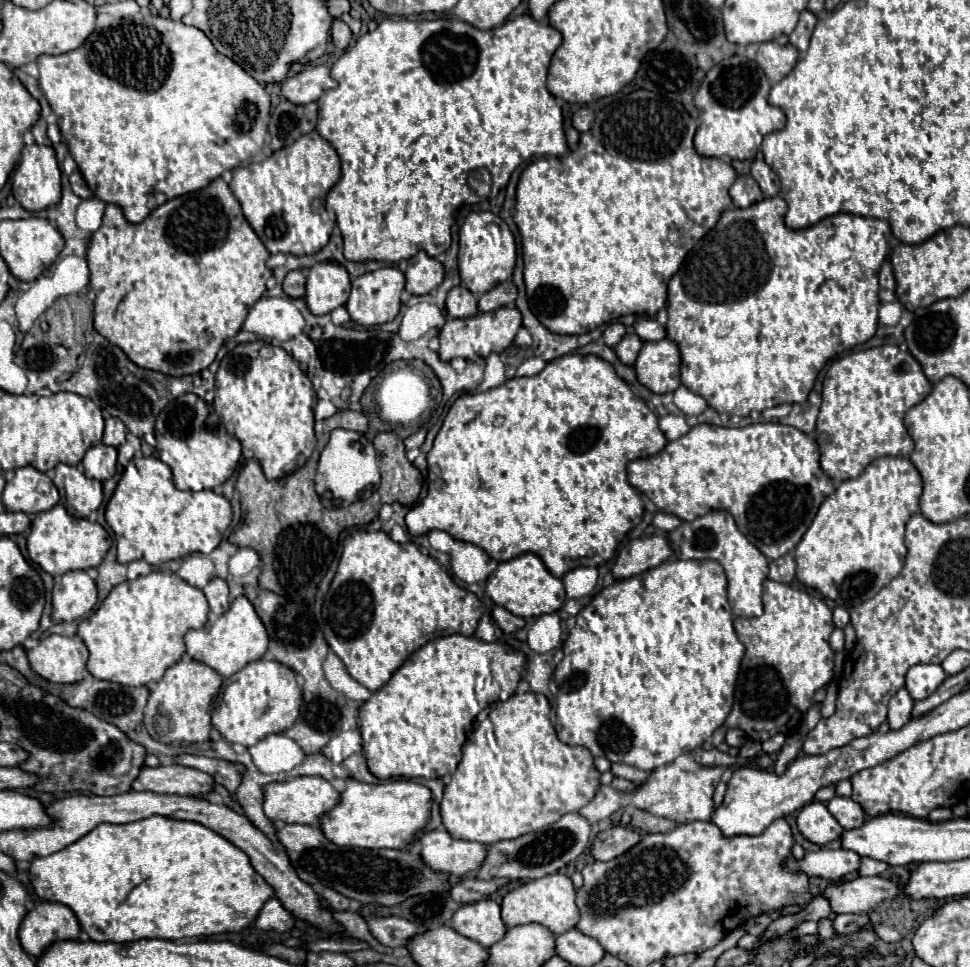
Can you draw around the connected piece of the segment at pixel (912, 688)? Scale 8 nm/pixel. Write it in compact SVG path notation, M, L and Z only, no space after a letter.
M914 665L906 673L906 689L914 701L920 701L932 695L944 679L946 673L940 665Z

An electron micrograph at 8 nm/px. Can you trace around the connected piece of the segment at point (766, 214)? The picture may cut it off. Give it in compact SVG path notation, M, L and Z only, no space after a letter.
M768 197L760 203L754 203L748 209L726 209L720 217L720 221L714 225L712 231L706 233L706 237L688 253L688 257L682 263L682 269L672 275L668 281L668 339L672 339L680 349L681 366L680 380L690 391L698 393L706 399L706 403L716 409L718 413L726 415L748 415L752 411L764 411L774 405L782 403L800 403L806 401L810 389L814 387L814 381L820 373L820 369L826 365L828 359L834 355L852 349L854 345L866 343L878 327L878 271L884 259L890 253L890 223L884 219L874 217L860 217L850 213L838 213L832 217L822 219L814 227L794 231L784 225L786 215L786 201L782 197Z

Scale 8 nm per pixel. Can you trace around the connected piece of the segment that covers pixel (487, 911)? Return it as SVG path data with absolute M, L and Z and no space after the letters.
M480 899L476 903L462 905L452 917L452 929L482 947L494 945L506 933L500 905L494 899Z

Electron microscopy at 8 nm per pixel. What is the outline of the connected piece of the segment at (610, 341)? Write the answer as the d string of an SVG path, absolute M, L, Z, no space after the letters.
M612 323L606 327L604 335L602 335L602 341L608 345L608 347L614 347L622 337L624 337L624 331L626 327L622 323Z

